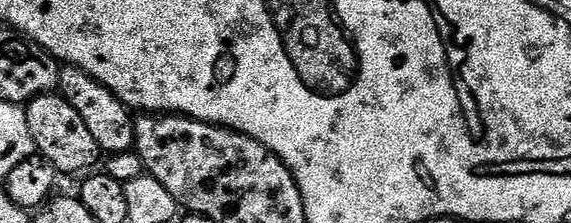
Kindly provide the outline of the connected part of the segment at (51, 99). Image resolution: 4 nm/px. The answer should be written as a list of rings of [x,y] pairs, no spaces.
[[[51,93],[41,95],[31,99],[25,104],[26,120],[28,129],[34,138],[34,146],[37,154],[56,168],[63,176],[90,173],[100,158],[100,152],[96,145],[96,140],[92,137],[92,132],[88,130],[88,125],[84,125],[80,113],[72,109],[72,105],[67,101],[66,96],[61,93]]]

